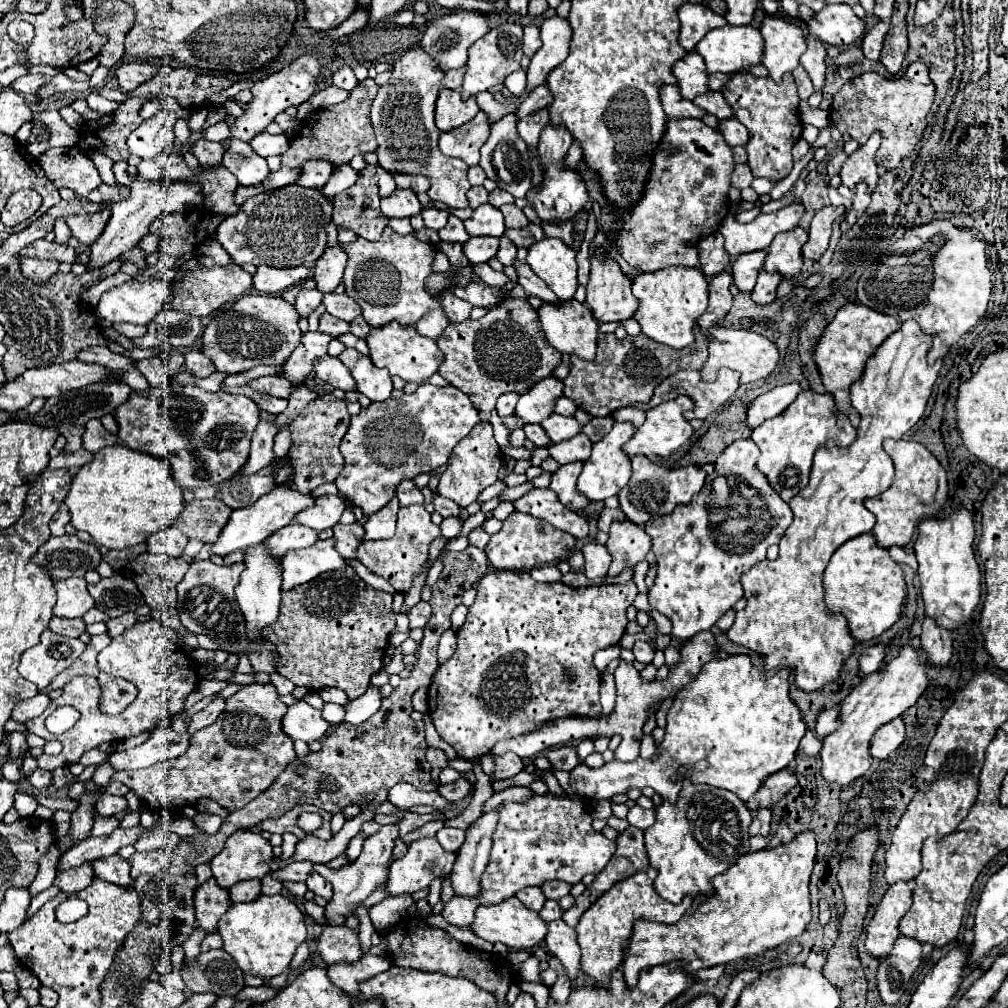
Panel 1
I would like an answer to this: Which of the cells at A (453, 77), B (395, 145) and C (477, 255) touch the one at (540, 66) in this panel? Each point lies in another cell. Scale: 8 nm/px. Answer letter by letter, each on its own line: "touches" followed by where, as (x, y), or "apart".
A: apart
B: apart
C: apart

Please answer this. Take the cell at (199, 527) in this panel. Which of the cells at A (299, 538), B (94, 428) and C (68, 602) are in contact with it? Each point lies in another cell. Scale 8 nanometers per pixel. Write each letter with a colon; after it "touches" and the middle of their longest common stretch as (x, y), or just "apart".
A: apart
B: apart
C: apart

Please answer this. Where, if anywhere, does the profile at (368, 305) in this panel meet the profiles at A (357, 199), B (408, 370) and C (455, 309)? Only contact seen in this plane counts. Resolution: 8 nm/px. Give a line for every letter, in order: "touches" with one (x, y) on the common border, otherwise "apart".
A: touches (373, 240)
B: touches (394, 322)
C: touches (441, 302)

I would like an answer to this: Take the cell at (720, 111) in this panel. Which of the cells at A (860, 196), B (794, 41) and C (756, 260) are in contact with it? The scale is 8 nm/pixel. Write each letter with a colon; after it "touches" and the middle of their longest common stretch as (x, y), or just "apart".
A: apart
B: apart
C: apart

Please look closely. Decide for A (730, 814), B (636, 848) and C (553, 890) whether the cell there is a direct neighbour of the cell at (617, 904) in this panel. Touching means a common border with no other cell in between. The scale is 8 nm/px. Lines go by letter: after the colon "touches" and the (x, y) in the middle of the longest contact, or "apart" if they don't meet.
A: touches (660, 895)
B: touches (639, 871)
C: apart

